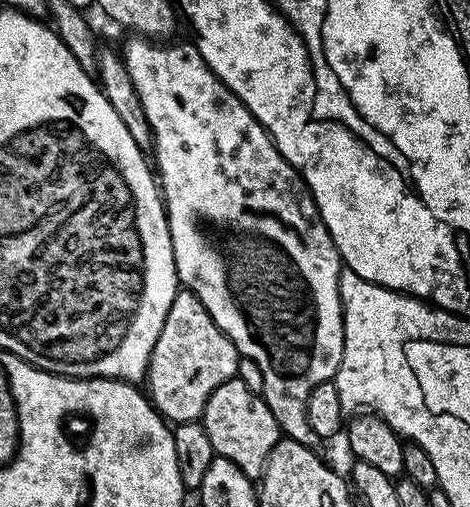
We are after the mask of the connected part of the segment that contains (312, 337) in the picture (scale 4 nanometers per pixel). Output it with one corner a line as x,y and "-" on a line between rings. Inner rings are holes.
134,34
125,43
123,58
127,73
131,75
131,85
135,85
135,93
139,97
149,128
153,131
151,155
154,155
152,158
155,160
155,171
159,176
159,190
163,196
165,214
169,221
177,278
184,290
195,293
195,297
203,301
215,325
219,325
223,334
236,345
238,356
255,361
255,365
259,365
263,373
265,404
271,409
271,413
275,413
275,421
281,426
282,432
288,438
316,448
319,443
318,437
311,429
311,425
307,425
307,393
311,393
315,385
330,382
336,376
343,357
345,322
341,316
339,293
339,277
343,270
341,255
337,251
337,246
331,241
331,233
321,219
319,209
315,205
312,193
309,192
308,185
301,177
301,172
282,157
264,125
245,108
238,95
205,64
196,45
192,42
173,42
160,43
146,39
144,35

